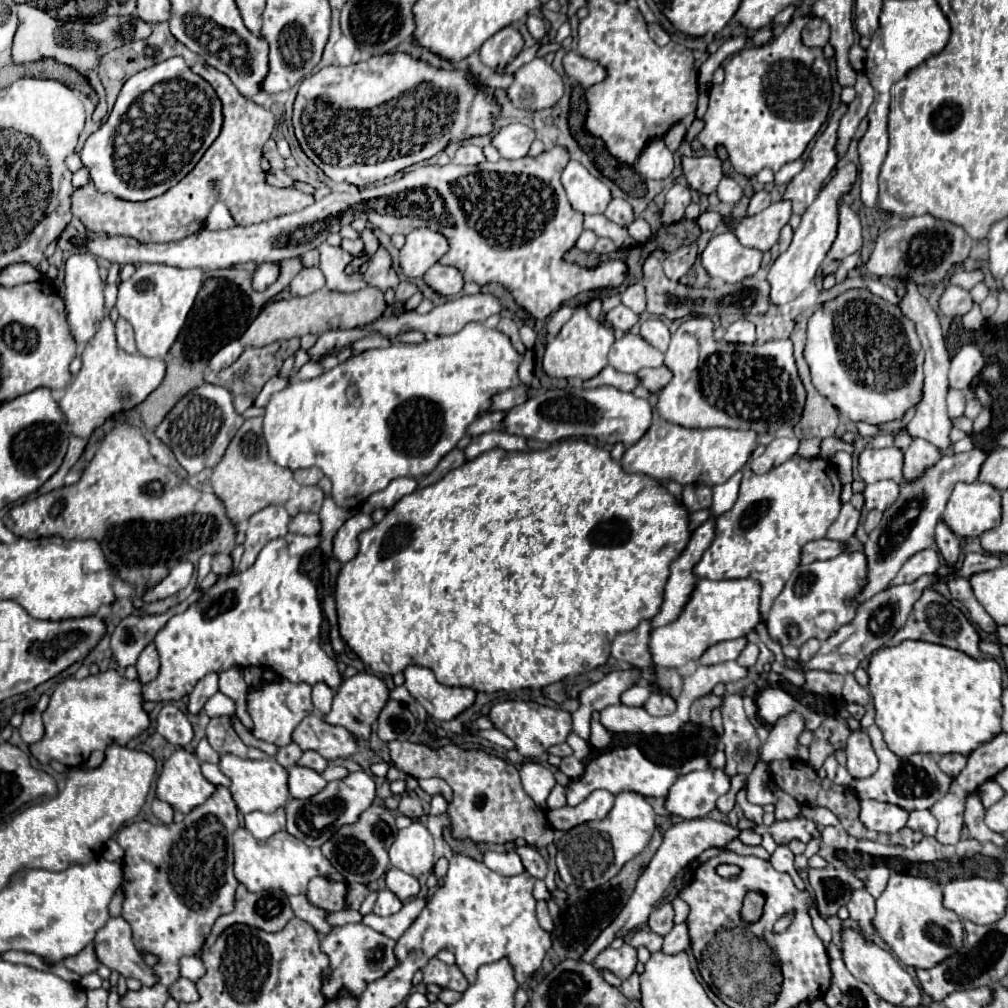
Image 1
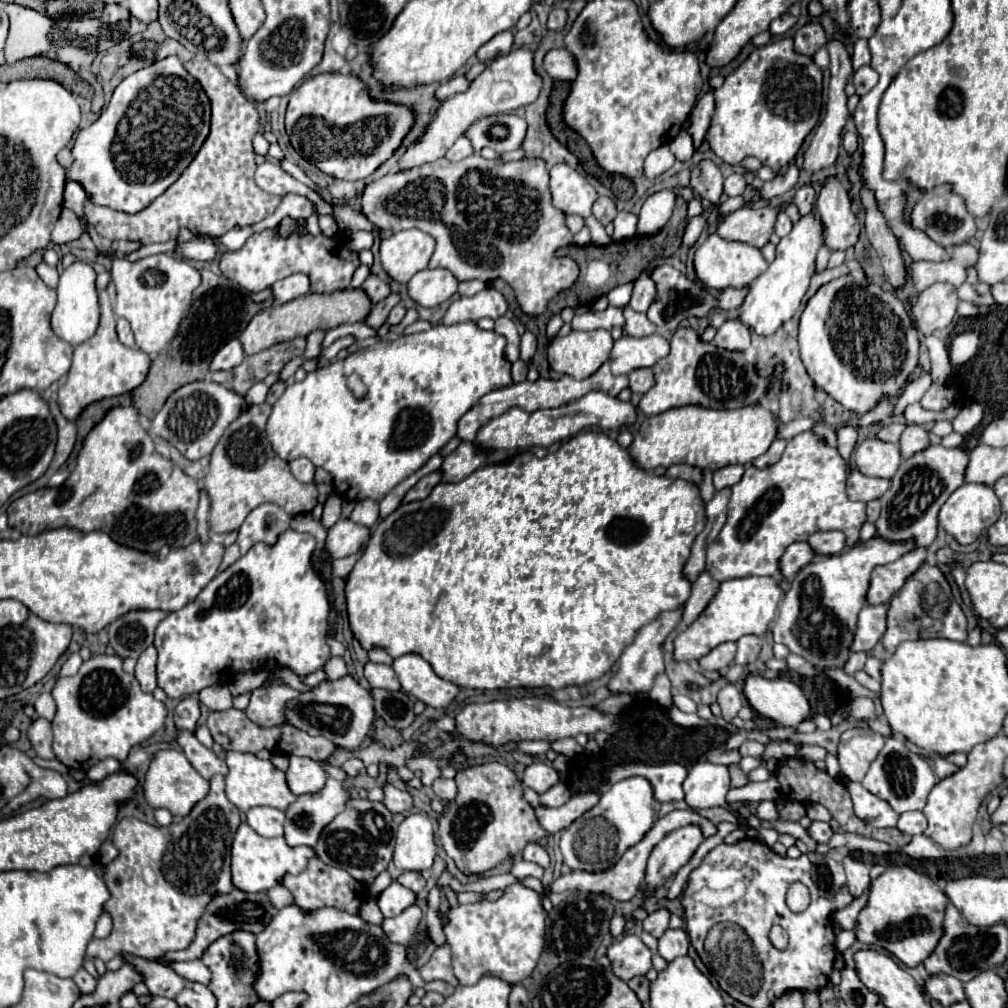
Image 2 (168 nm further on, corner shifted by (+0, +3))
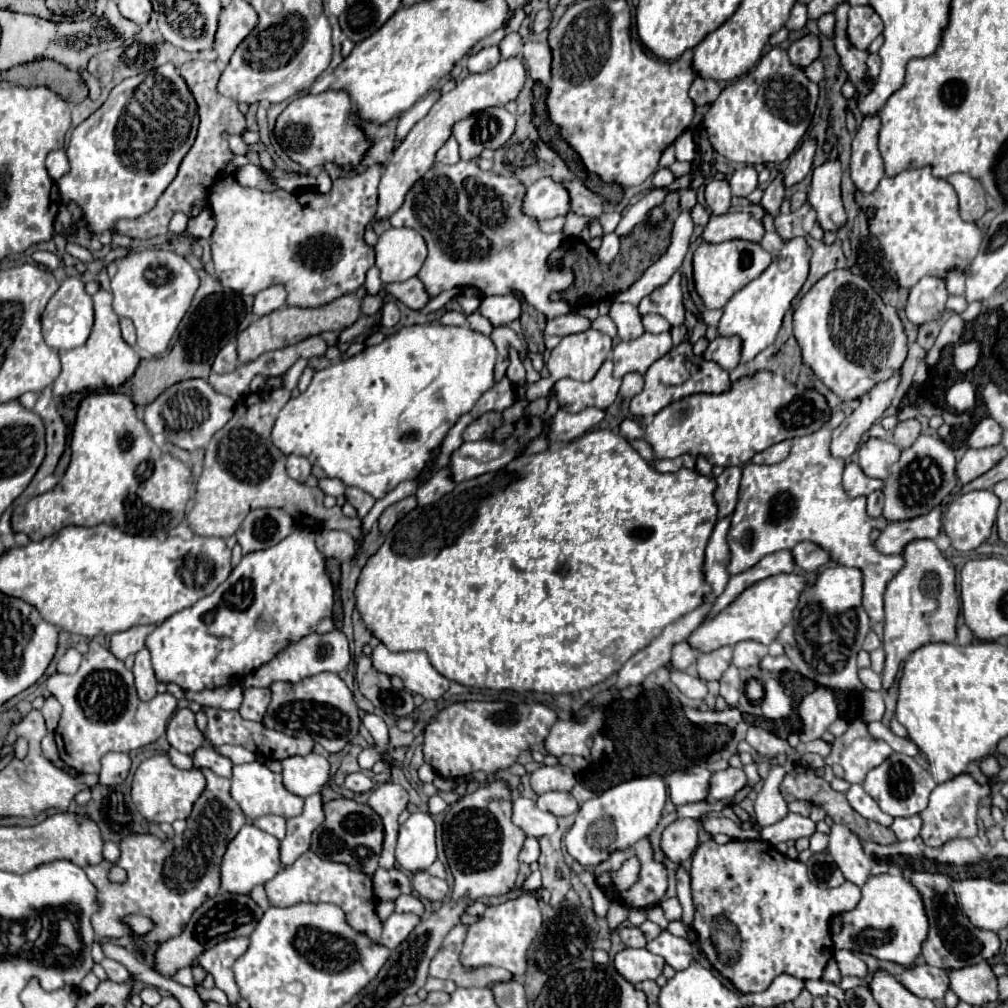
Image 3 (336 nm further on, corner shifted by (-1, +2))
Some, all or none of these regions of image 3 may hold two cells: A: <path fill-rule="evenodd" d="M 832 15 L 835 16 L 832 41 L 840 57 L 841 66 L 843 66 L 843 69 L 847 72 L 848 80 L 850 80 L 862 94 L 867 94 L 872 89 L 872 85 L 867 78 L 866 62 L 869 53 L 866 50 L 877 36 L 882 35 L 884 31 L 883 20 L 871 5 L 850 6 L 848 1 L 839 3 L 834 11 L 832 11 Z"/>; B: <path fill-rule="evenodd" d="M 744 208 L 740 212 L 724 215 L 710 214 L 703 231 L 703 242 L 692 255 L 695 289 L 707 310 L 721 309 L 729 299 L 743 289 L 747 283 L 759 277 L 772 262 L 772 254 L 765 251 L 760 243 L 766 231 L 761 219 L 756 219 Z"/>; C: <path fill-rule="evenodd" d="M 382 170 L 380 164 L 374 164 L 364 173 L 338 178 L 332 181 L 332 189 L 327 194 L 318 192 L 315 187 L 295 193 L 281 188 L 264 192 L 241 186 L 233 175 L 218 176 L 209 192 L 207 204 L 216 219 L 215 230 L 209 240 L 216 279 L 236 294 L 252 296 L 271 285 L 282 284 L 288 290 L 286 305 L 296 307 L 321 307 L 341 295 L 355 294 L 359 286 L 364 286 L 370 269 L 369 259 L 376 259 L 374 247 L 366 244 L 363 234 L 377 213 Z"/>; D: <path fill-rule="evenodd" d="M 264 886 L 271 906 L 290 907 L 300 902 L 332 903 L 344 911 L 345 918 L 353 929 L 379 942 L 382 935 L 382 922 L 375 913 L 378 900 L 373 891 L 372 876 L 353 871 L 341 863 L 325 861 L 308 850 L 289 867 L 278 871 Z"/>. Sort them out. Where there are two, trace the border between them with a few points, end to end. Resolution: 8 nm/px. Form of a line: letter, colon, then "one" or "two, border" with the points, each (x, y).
A: two, border (850, 6), (847, 13), (846, 35), (858, 48), (865, 50)
B: two, border (704, 241), (716, 243), (732, 238), (740, 238), (759, 243)
C: one
D: one

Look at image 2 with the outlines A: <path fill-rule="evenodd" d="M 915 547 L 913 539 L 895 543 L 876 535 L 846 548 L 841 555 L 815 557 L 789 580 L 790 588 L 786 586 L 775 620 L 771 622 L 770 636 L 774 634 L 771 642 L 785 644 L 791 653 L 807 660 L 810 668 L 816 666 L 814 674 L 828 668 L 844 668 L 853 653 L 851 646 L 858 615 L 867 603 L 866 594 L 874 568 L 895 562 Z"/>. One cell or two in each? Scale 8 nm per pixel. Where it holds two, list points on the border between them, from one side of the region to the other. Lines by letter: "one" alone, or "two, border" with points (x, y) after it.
A: one

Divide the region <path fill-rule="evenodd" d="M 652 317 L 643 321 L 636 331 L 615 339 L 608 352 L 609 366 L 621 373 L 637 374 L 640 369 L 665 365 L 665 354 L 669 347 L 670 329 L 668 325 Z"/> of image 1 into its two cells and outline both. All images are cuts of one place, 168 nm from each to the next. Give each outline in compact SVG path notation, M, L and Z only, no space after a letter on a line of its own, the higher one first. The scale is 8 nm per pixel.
M652 317L643 321L642 326L638 325L637 333L646 339L652 347L666 354L666 350L671 341L670 329L668 329L668 325L666 325L662 319L658 318L659 317Z
M636 331L615 339L608 352L609 366L621 373L637 374L640 369L665 365L665 354L652 347Z

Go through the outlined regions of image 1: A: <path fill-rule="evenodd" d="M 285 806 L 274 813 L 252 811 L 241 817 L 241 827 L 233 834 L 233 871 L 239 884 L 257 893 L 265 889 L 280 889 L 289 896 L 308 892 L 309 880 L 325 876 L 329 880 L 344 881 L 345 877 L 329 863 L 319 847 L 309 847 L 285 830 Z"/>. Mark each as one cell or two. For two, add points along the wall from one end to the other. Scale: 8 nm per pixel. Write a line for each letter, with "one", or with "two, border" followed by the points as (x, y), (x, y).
A: two, border (241, 827), (243, 826), (260, 841), (265, 840), (277, 830), (284, 830)

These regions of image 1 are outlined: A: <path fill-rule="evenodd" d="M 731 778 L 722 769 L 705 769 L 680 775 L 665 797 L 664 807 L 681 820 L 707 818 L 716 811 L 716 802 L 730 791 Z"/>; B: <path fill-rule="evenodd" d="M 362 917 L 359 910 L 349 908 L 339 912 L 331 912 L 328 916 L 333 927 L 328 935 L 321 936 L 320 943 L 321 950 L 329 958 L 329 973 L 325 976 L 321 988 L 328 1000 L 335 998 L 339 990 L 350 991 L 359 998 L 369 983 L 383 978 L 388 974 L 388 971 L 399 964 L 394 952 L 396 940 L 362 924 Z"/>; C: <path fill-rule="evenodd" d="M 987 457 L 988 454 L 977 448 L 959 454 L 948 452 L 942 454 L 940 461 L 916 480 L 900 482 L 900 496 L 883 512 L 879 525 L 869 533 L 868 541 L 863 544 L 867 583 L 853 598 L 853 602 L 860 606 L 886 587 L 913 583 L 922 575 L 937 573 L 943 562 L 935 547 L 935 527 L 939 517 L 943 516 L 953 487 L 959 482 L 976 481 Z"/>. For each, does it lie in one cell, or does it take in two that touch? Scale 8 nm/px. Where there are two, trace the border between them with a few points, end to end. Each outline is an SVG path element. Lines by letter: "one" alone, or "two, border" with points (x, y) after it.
A: one
B: two, border (360, 922), (346, 924), (333, 926)
C: two, border (934, 547), (929, 546), (916, 552), (897, 571), (895, 577), (889, 583), (890, 585)

